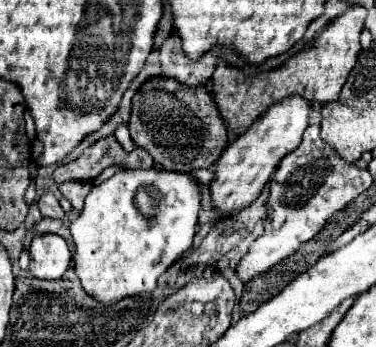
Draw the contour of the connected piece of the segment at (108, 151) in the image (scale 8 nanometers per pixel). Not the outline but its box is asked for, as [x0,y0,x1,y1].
[53,135,153,183]

